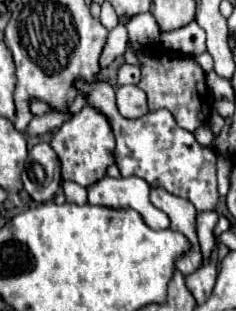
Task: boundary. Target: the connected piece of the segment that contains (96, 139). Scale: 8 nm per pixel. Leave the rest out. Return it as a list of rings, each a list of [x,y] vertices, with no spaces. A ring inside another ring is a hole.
[[[86,105],[66,125],[62,125],[54,133],[50,145],[56,151],[56,155],[60,157],[62,179],[76,181],[82,187],[88,187],[88,185],[96,183],[98,179],[102,179],[106,175],[106,167],[114,163],[114,135],[112,135],[112,127],[108,123],[106,115],[102,115],[92,105]]]

